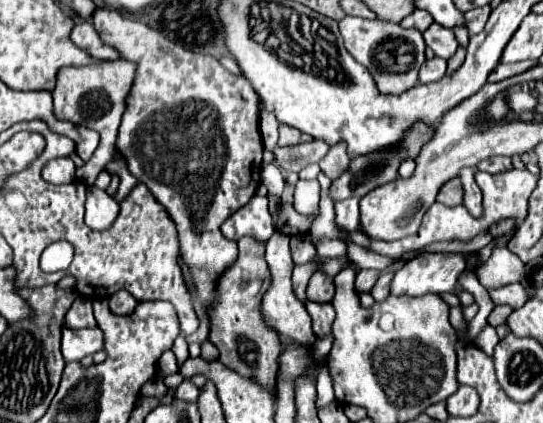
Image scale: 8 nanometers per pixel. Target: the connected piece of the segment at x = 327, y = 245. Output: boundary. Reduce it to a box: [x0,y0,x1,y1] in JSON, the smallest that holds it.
[316,239,348,259]

